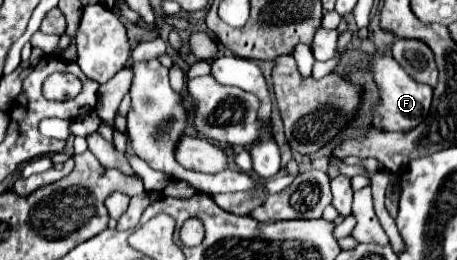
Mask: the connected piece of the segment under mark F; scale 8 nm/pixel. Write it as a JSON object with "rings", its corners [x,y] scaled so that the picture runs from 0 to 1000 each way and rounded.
{"rings":[[[849,204],[823,212],[814,227],[810,273],[814,273],[818,319],[827,335],[827,396],[818,412],[818,450],[814,450],[818,496],[902,504],[915,473],[923,473],[923,458],[932,458],[937,419],[941,419],[941,388],[945,388],[945,335],[941,327],[906,319],[906,304],[897,304],[888,288],[888,273],[880,273],[880,258],[871,258],[862,219]]]}

